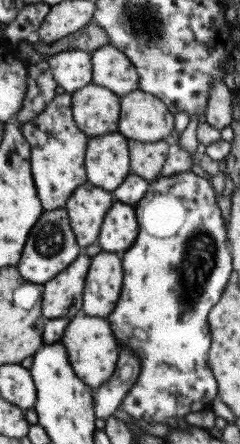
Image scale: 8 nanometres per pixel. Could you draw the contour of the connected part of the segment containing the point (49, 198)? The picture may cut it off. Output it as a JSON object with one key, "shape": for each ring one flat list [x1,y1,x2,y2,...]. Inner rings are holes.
{"shape":[[72,93,56,97,33,120,17,122,22,135,30,145,30,162,33,180,41,204,45,210,56,210,66,206,67,199,78,187,87,183,85,152,88,137,76,125,72,113]]}

